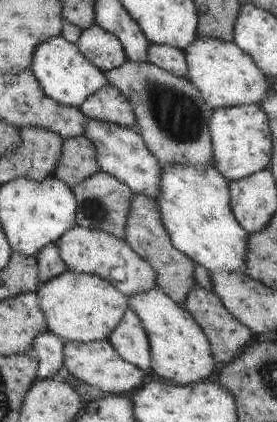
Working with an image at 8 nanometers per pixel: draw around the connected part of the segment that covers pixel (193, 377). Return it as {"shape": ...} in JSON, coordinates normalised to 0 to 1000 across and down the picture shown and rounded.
{"shape":[[[570,680],[462,711],[469,727],[513,761],[538,806],[545,893],[614,900],[657,917],[718,908],[765,889],[780,858],[762,836],[762,820],[729,780],[661,725],[643,725]]]}

